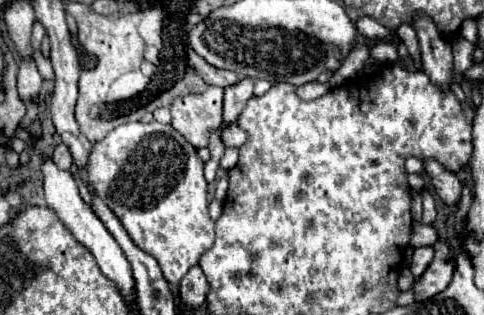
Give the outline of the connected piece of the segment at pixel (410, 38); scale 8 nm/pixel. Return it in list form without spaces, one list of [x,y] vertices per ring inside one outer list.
[[[402,24],[402,26],[398,28],[398,36],[400,36],[400,40],[406,44],[406,48],[408,48],[408,52],[410,52],[410,56],[412,56],[412,60],[414,60],[416,70],[422,70],[422,68],[420,68],[422,62],[420,62],[420,46],[418,46],[416,30],[414,30],[410,24]]]

